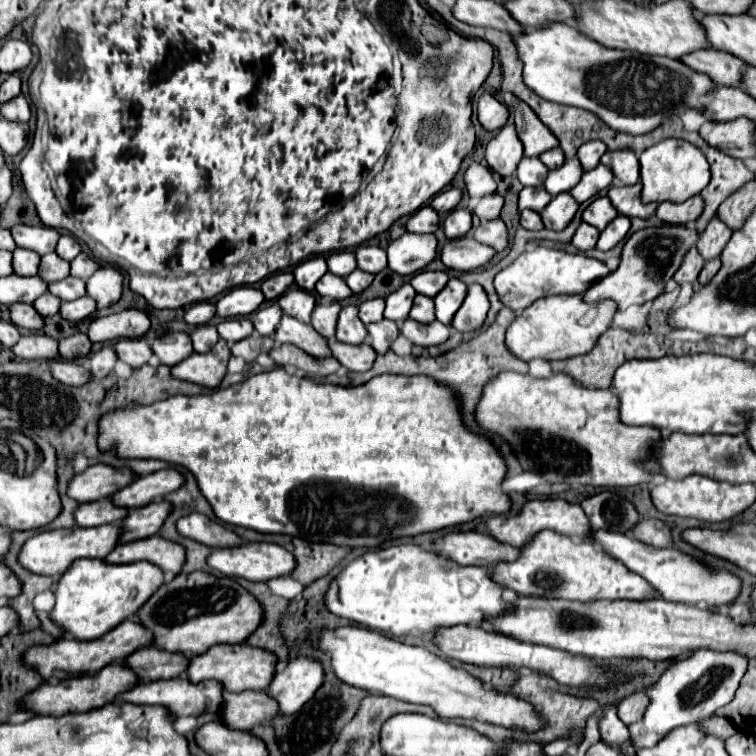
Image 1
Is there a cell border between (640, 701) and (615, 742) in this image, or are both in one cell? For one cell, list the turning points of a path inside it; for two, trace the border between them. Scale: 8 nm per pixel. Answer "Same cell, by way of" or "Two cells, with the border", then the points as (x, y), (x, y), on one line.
Two cells, with the border (616, 706), (618, 718), (620, 718), (620, 720), (622, 720), (622, 722), (624, 722), (624, 724), (626, 724), (626, 726), (628, 727)

